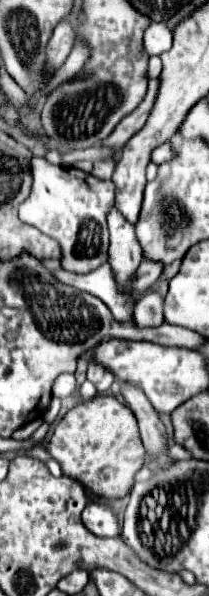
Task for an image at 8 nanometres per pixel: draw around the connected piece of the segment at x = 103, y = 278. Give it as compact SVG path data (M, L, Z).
M109 263L101 265L99 269L91 271L89 275L77 275L77 273L69 273L65 269L57 269L51 273L63 285L71 285L79 291L85 291L85 293L99 297L111 309L115 321L121 321L121 323L133 321L129 297L125 297L125 293L121 293L121 285L117 285L117 281L113 277L113 269Z

